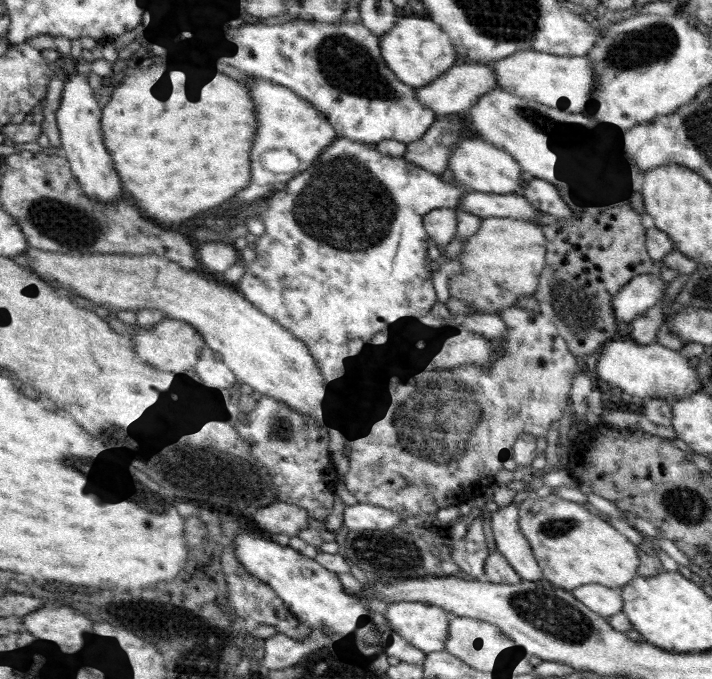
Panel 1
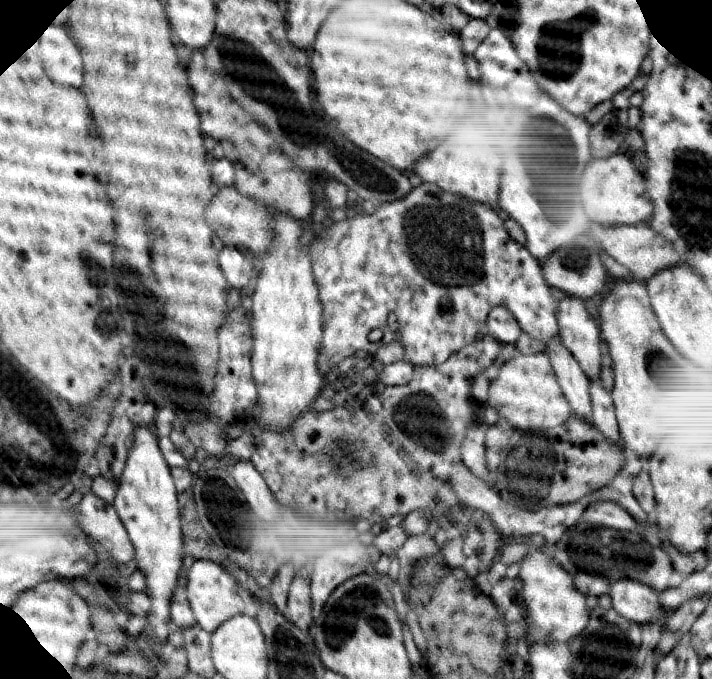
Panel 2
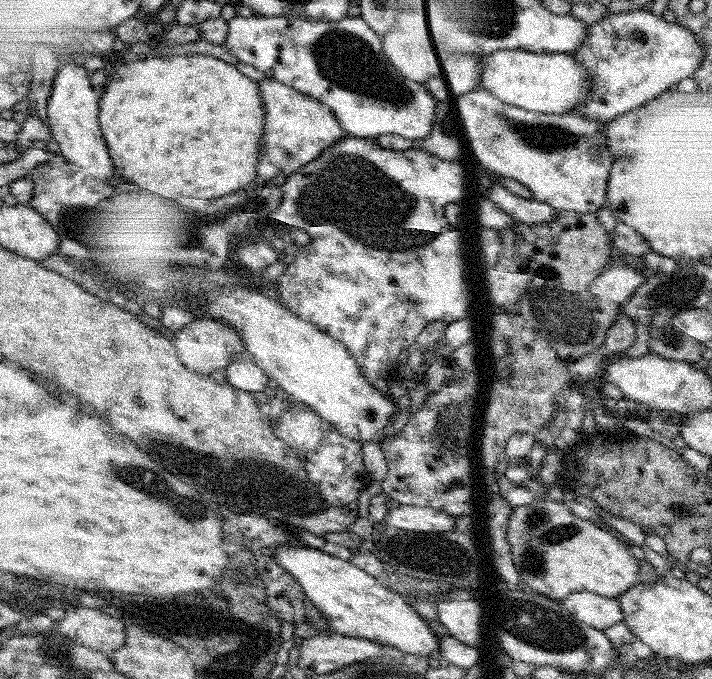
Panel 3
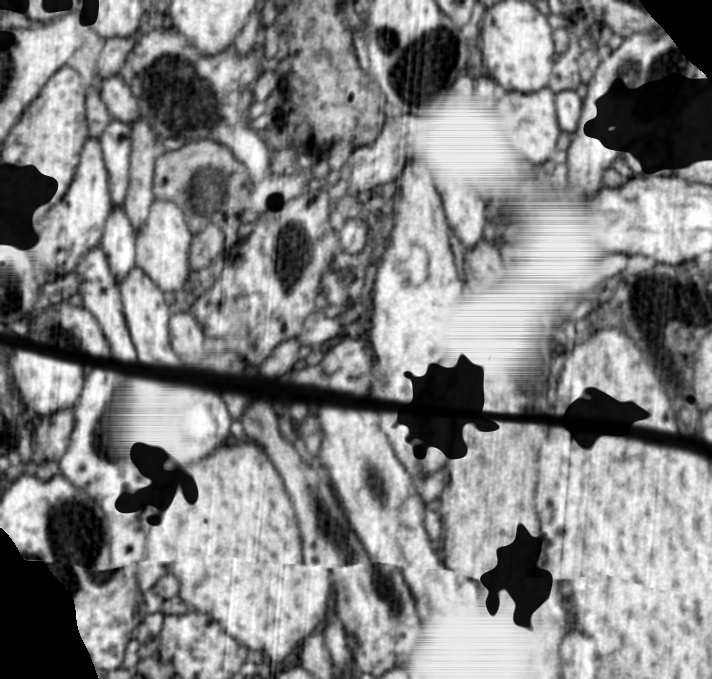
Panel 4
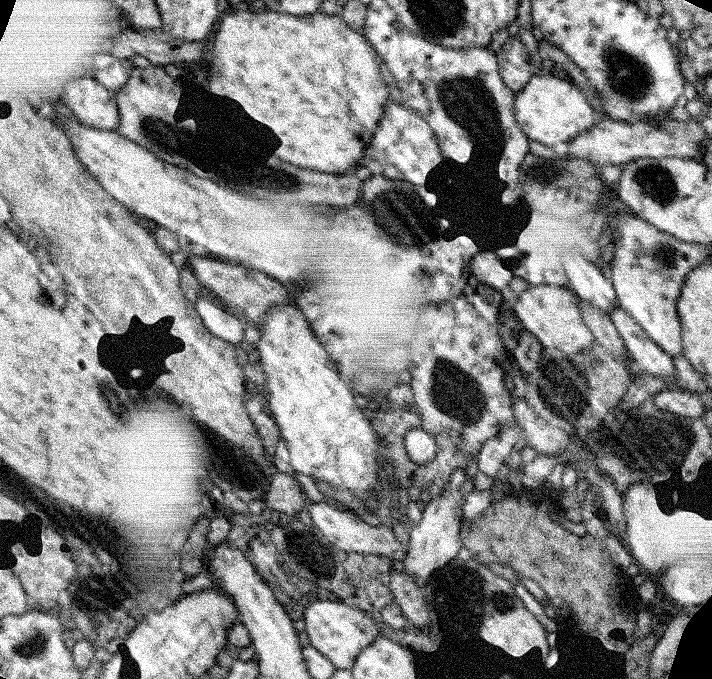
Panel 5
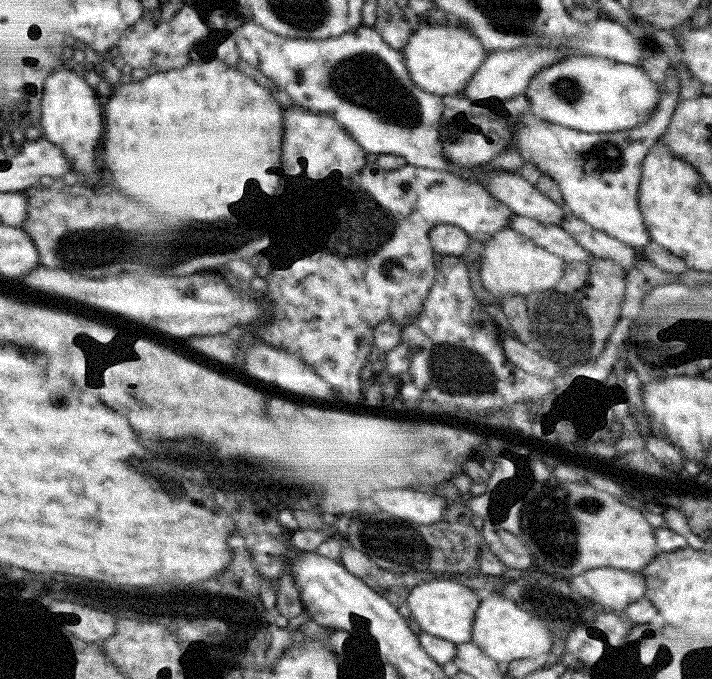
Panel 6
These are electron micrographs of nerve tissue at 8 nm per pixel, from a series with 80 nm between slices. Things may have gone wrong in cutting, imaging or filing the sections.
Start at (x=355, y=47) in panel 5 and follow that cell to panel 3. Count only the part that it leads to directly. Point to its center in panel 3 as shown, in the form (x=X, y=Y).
(x=186, y=129)

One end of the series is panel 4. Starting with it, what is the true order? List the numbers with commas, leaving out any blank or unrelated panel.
4, 5, 6, 2, 3, 1

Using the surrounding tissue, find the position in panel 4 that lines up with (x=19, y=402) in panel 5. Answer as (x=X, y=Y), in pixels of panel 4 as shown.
(x=651, y=474)

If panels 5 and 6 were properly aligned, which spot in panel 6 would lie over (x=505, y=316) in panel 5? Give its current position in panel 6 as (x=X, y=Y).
(x=480, y=278)

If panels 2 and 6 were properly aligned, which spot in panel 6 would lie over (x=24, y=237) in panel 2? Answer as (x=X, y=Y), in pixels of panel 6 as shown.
(x=52, y=492)

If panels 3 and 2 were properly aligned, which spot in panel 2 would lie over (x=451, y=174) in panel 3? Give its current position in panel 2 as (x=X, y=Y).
(x=526, y=287)

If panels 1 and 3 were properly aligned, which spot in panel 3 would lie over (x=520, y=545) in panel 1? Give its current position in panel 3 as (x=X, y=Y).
(x=506, y=554)

